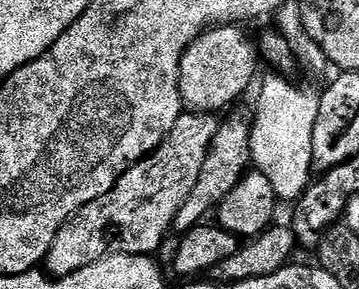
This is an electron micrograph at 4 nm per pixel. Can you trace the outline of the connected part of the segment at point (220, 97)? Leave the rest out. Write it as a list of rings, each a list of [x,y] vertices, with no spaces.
[[[240,26],[209,28],[184,51],[180,59],[180,103],[187,111],[223,113],[251,86],[256,76],[258,48],[248,41],[244,30]]]

